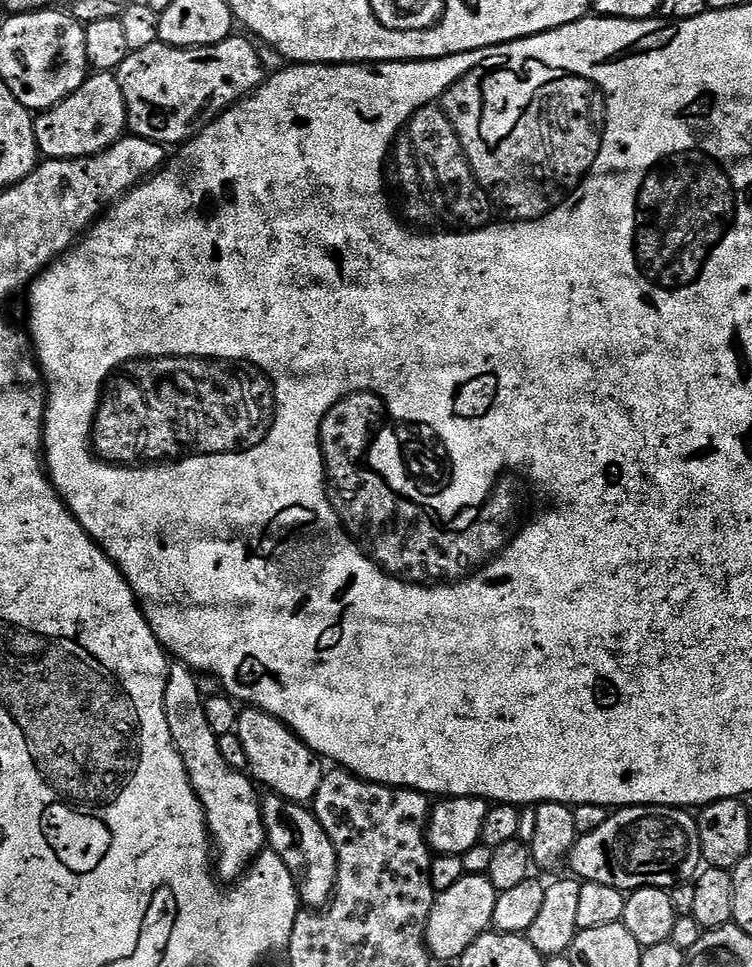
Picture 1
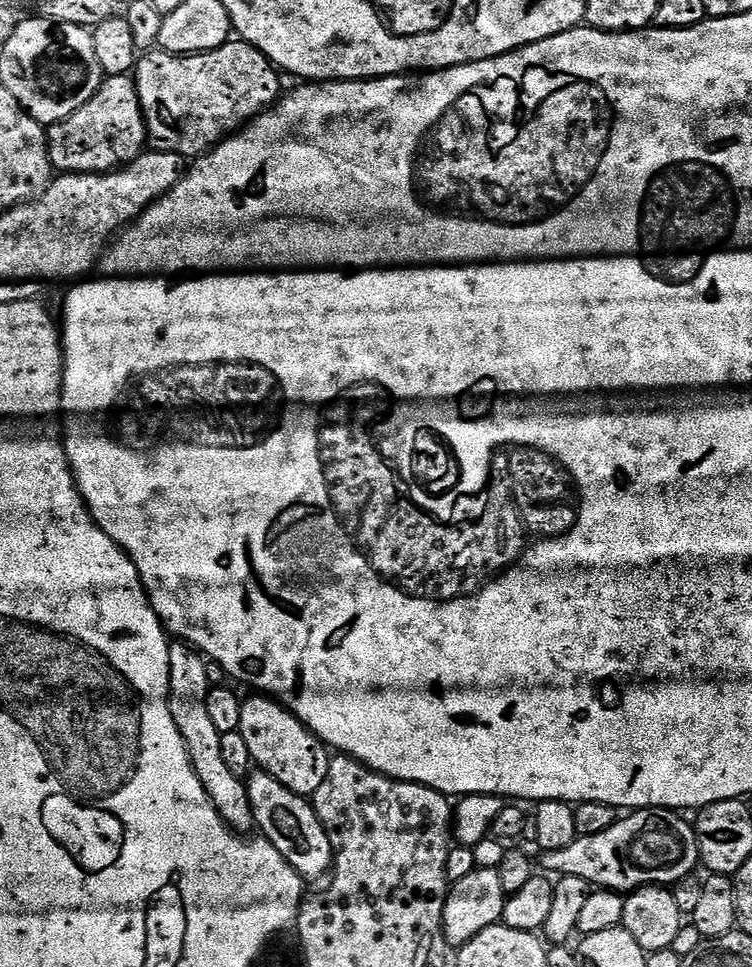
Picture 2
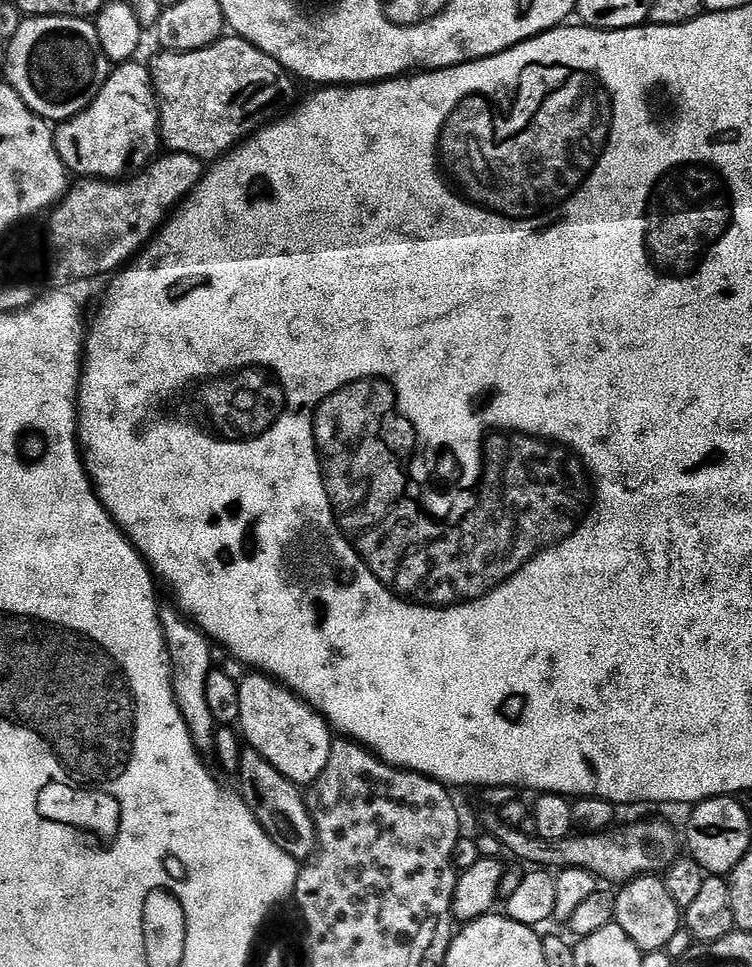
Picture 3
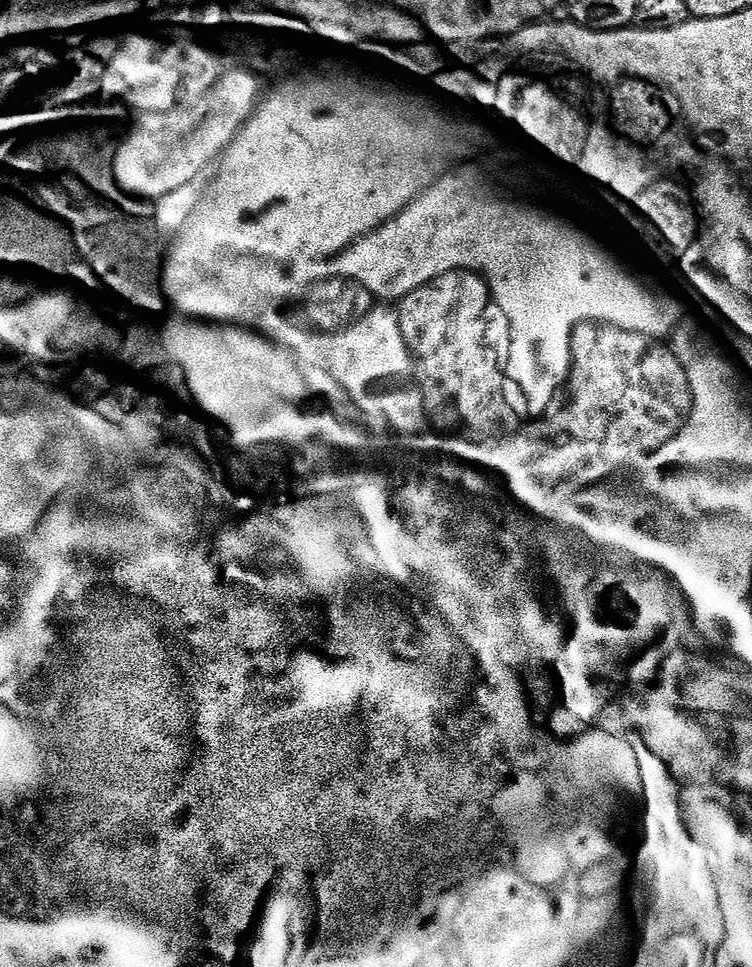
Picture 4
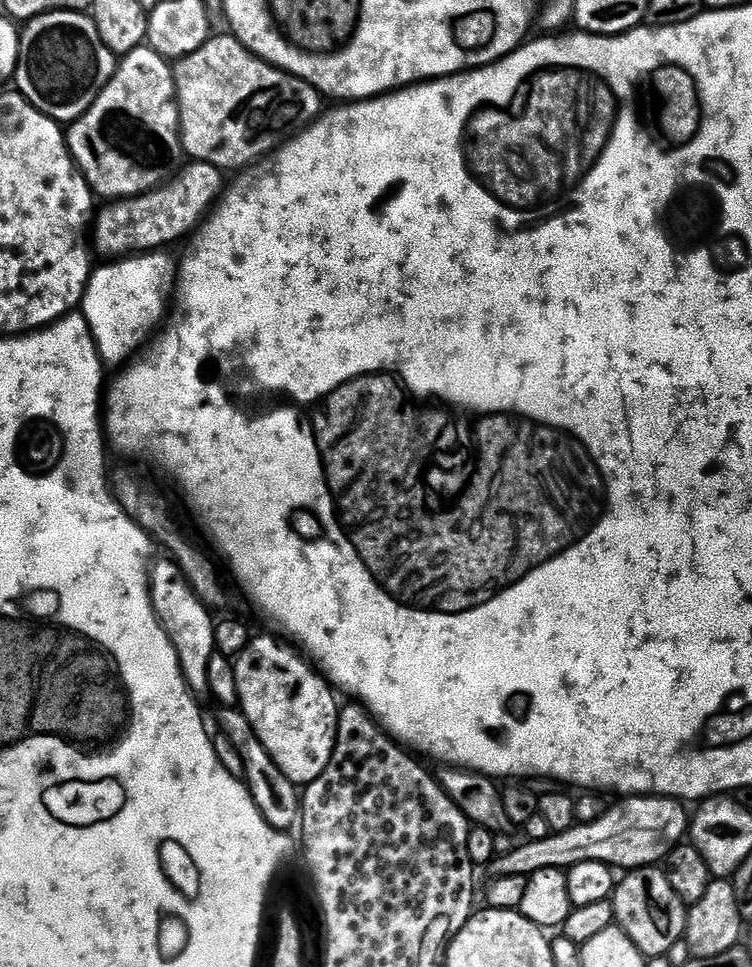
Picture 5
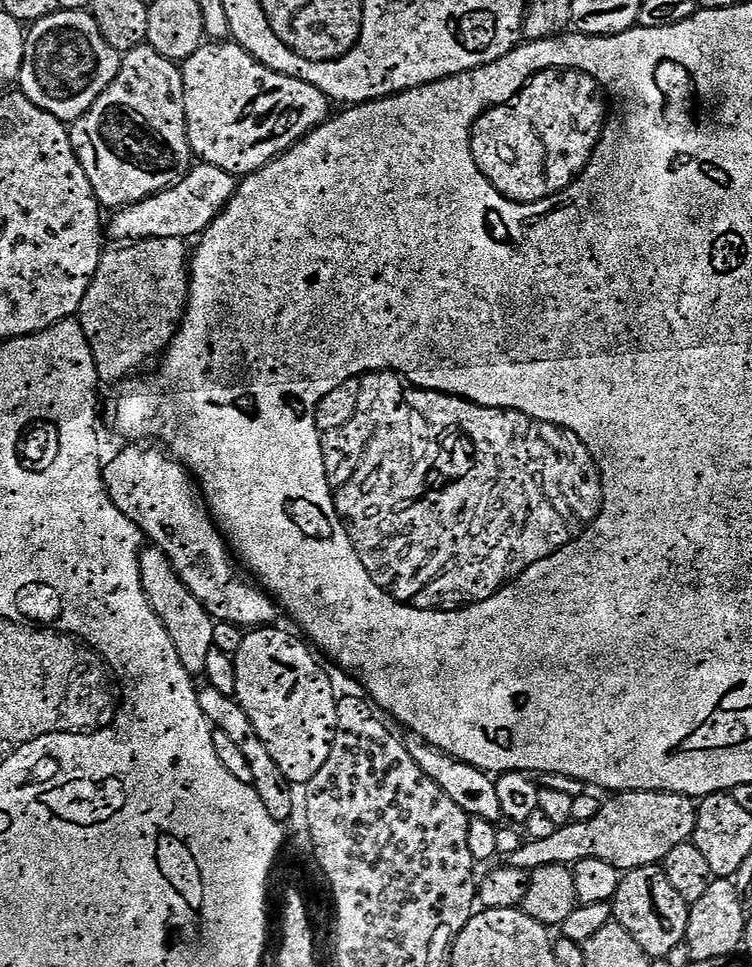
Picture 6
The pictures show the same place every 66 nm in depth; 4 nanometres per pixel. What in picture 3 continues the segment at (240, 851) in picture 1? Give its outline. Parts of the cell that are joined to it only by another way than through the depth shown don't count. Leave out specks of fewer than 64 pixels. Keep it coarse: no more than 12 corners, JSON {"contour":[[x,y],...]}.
{"contour":[[199,628],[167,633],[172,689],[201,753],[218,727],[206,703],[213,645]]}

